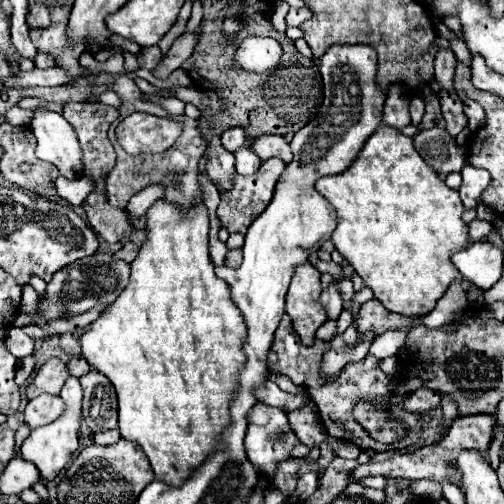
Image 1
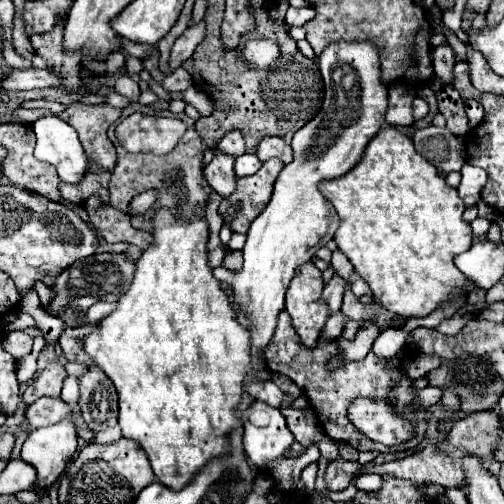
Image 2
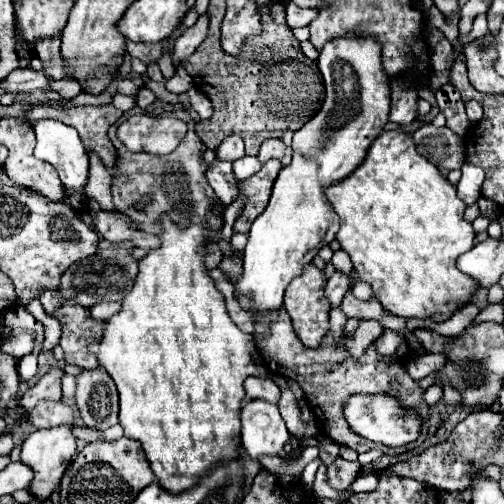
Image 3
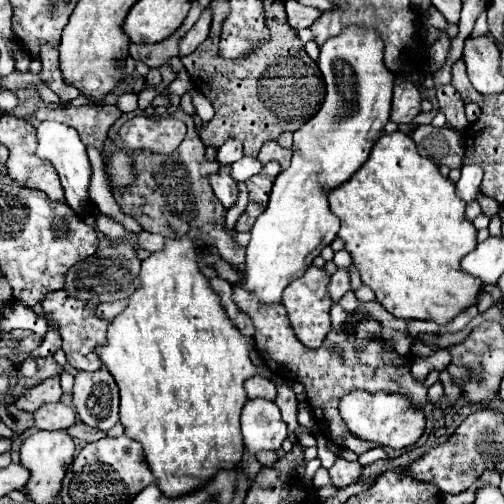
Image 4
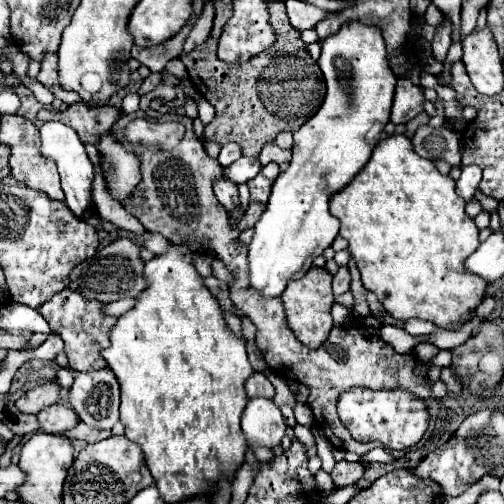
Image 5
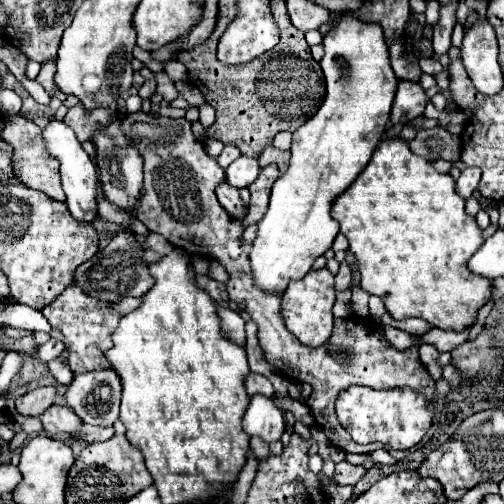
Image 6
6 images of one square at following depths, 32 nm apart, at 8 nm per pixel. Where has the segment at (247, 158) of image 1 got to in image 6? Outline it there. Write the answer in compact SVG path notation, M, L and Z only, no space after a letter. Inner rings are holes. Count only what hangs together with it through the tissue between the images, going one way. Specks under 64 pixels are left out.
M240 156L232 166L226 168L226 180L234 188L242 188L242 186L252 184L252 180L258 178L258 172L260 172L260 166L256 158Z

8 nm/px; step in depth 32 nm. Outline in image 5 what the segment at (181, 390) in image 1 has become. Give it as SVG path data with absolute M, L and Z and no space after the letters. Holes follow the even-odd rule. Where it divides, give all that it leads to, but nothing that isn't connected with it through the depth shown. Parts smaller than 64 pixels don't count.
M168 244L168 250L164 254L158 254L154 258L150 258L148 262L144 262L144 280L146 280L146 288L134 298L134 308L130 308L128 312L124 312L122 316L118 316L116 324L110 330L110 346L100 350L102 358L106 360L108 368L114 372L118 384L120 384L120 422L126 428L126 438L134 440L136 444L142 446L144 458L146 458L146 466L150 468L156 486L160 490L160 494L164 496L164 500L186 500L190 496L196 494L204 494L210 484L214 484L220 476L232 476L236 474L236 470L240 468L240 464L244 462L244 454L246 454L246 440L244 434L240 430L240 416L242 410L248 402L246 390L244 390L244 382L248 380L248 376L254 374L254 368L248 360L248 352L246 352L246 338L236 336L226 320L224 320L224 312L218 304L218 300L214 298L214 294L206 288L202 276L198 274L196 266L194 266L194 252L190 250L188 244Z

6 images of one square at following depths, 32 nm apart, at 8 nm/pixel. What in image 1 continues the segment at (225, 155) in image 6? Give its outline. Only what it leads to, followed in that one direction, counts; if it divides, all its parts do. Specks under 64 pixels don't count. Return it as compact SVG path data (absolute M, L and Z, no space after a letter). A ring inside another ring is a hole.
M234 126L234 128L228 128L224 134L222 134L222 146L230 152L234 152L236 148L240 148L242 144L246 142L246 134L244 134L244 128L240 126Z

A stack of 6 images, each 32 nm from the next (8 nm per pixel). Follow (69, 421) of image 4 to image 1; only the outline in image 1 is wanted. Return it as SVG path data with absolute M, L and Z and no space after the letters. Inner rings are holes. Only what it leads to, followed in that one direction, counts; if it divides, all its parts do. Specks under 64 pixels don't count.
M44 394L44 396L36 396L36 400L28 400L24 416L26 416L26 424L30 428L38 428L44 426L52 420L56 420L64 410L64 402L60 400L60 396L52 396L52 394Z

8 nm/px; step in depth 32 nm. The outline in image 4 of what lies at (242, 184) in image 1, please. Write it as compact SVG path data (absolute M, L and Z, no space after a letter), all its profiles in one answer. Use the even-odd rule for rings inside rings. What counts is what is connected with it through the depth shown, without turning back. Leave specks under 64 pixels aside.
M276 160L268 162L262 166L262 172L248 178L246 180L246 188L248 188L248 206L246 210L242 212L242 216L238 218L236 222L236 232L250 232L254 220L264 212L266 204L268 204L268 196L270 196L270 190L272 190L272 184L276 180L280 172L280 164L276 164Z

